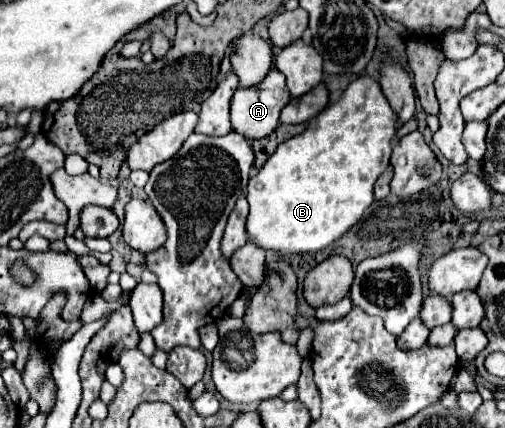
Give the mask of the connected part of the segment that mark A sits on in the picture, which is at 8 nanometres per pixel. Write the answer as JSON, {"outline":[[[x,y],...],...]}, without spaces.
{"outline":[[[273,68],[267,78],[247,90],[237,90],[233,100],[231,100],[231,126],[233,132],[245,136],[247,140],[261,140],[265,136],[269,136],[269,132],[273,132],[279,124],[279,112],[283,110],[283,106],[287,106],[291,100],[291,94],[285,86],[285,76],[281,76],[281,72],[277,68]]]}

